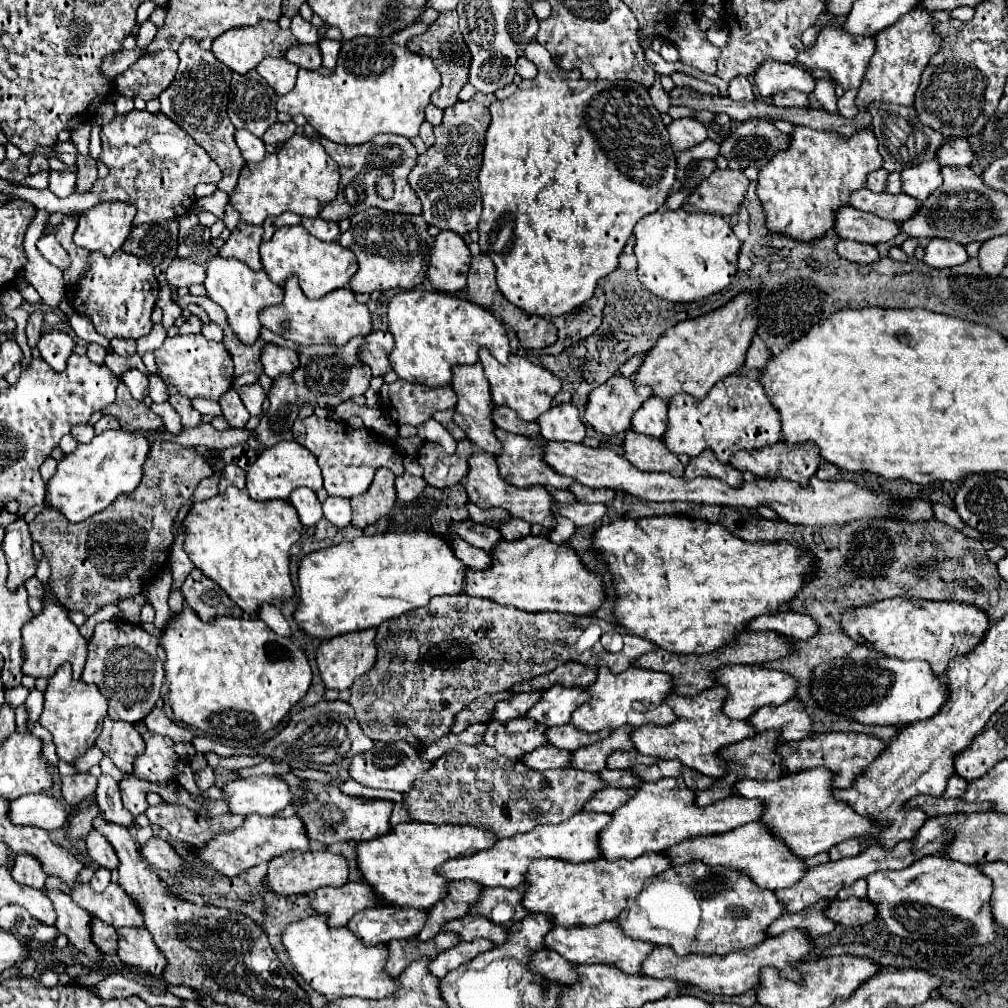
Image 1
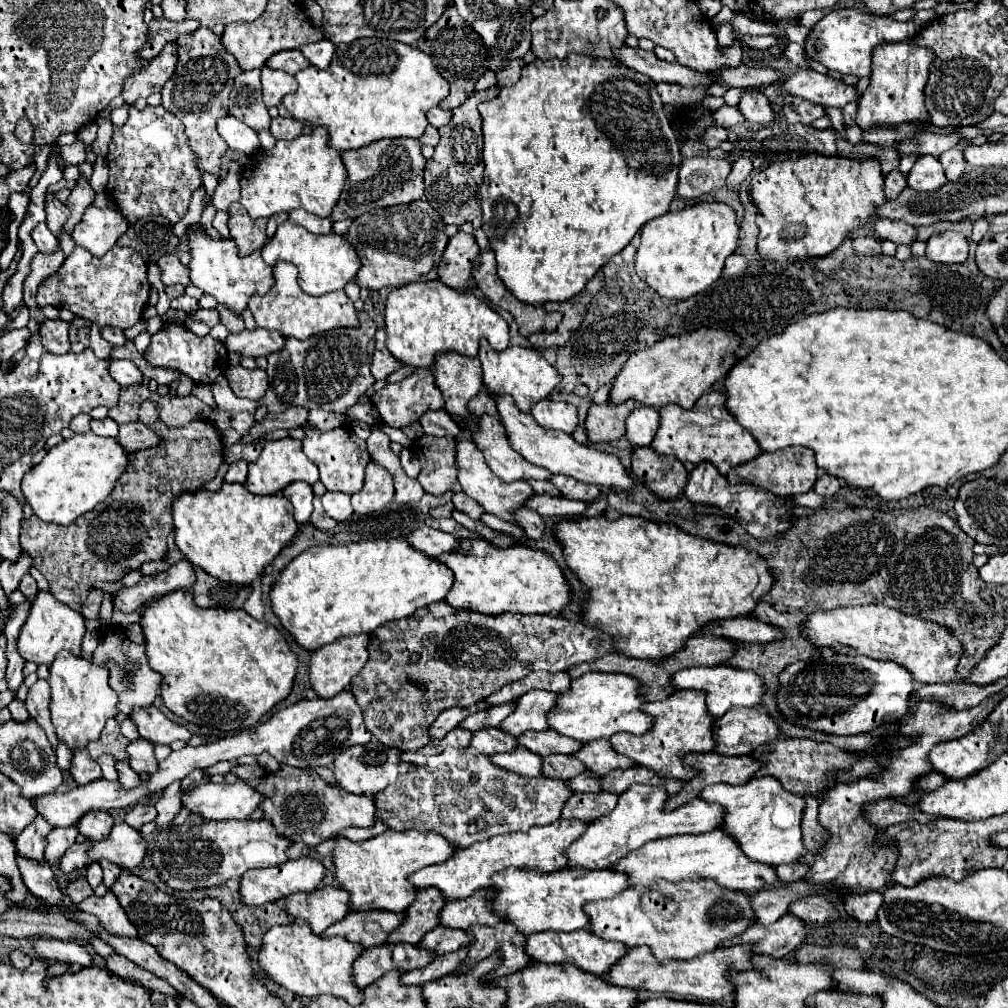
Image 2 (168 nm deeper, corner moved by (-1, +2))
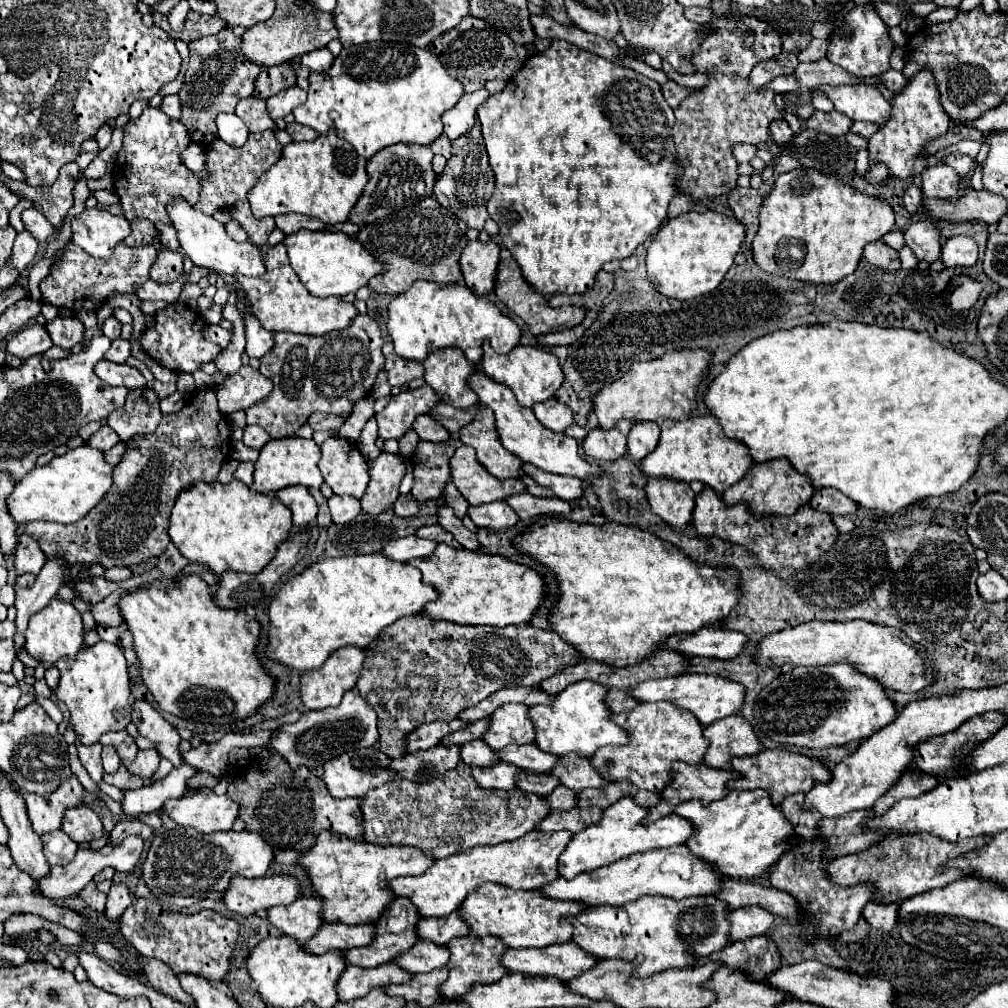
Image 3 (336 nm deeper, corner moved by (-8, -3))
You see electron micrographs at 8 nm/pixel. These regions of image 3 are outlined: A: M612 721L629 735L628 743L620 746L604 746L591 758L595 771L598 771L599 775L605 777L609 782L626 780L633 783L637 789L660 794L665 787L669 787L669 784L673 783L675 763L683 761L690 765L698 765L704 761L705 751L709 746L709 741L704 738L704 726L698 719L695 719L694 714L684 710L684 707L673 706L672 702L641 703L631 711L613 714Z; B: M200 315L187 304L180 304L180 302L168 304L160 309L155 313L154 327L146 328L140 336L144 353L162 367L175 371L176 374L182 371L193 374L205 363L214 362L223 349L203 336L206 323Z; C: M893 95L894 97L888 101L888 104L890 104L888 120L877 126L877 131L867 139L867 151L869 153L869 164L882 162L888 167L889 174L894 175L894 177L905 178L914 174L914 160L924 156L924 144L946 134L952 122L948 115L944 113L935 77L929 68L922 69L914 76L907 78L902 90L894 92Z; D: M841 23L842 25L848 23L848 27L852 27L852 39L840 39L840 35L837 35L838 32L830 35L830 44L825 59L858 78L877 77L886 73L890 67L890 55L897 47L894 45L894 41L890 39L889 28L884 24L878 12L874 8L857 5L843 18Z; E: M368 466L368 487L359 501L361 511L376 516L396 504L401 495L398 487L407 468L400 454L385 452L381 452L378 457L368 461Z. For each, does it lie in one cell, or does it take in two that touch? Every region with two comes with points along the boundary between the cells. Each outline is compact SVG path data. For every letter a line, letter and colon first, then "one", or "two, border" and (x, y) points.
A: one
B: one
C: one
D: one
E: one

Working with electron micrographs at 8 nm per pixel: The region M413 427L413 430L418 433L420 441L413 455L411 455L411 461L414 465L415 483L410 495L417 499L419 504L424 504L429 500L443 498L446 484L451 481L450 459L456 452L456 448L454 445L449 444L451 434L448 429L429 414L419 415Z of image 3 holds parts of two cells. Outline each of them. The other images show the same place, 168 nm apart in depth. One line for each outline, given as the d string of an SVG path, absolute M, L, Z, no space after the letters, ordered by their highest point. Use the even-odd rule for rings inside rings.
M429 414L419 415L413 427L413 430L418 433L421 441L439 443L449 442L451 439L451 434L448 432L448 429L440 421L433 419Z
M419 441L411 455L415 483L411 496L424 504L443 498L446 484L451 481L450 459L456 448L449 442Z

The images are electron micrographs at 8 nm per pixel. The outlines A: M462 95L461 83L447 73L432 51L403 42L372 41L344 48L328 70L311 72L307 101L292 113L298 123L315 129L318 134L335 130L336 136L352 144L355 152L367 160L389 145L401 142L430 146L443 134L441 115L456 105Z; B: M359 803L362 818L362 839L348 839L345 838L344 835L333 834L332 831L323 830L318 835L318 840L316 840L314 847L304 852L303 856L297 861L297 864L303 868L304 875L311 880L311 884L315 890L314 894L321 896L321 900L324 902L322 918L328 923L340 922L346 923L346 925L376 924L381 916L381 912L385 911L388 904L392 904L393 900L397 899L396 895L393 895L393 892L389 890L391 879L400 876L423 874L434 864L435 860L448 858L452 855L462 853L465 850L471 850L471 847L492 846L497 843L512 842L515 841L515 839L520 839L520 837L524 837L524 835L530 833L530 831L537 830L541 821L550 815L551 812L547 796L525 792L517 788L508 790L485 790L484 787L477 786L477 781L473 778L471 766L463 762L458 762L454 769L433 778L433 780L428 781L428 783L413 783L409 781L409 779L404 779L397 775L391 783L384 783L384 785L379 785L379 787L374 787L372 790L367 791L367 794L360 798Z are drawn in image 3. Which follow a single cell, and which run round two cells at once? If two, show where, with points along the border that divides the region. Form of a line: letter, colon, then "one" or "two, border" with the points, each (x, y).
A: one
B: two, border (361, 839), (380, 845), (416, 846), (434, 860)

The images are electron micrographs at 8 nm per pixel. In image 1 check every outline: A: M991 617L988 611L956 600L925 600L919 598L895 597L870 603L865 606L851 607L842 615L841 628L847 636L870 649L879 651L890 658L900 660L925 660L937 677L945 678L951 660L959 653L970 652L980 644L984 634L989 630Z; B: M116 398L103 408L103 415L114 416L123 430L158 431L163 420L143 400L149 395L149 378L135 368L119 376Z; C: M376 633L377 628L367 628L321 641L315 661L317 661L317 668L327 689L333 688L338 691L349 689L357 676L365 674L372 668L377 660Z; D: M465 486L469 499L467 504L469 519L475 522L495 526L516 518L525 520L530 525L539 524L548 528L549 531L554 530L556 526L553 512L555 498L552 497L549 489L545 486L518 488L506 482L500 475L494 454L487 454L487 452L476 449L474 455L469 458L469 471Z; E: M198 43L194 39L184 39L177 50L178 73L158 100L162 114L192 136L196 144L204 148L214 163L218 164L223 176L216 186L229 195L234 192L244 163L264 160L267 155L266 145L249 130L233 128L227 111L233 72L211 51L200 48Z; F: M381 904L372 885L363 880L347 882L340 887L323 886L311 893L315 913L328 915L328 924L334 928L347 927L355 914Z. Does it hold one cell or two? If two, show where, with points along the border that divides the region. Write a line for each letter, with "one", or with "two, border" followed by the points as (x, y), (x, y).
A: one
B: two, border (120, 381), (126, 385), (128, 391), (136, 399), (142, 401)
C: one
D: two, border (469, 502), (472, 501), (480, 507), (500, 507), (506, 510), (512, 517)
E: two, border (236, 129), (234, 133), (235, 144), (245, 161)
F: one

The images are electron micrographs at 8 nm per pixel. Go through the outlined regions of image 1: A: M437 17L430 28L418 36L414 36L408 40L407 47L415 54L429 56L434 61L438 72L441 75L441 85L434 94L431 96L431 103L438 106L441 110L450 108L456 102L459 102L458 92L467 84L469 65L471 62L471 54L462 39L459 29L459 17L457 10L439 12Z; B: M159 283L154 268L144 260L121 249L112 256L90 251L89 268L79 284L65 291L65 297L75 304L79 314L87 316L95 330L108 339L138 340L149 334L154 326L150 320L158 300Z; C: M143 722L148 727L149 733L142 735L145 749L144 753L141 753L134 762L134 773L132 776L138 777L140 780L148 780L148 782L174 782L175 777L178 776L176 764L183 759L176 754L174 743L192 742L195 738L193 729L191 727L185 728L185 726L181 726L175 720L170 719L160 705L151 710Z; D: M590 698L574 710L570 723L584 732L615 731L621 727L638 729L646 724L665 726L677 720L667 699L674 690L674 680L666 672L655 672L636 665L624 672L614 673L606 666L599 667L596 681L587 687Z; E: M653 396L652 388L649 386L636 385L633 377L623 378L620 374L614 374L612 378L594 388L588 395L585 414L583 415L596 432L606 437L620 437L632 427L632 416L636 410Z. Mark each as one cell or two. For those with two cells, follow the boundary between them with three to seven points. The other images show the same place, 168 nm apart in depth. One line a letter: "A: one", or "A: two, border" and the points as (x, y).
A: one
B: one
C: two, border (149, 733), (165, 735), (175, 742)
D: one
E: one

